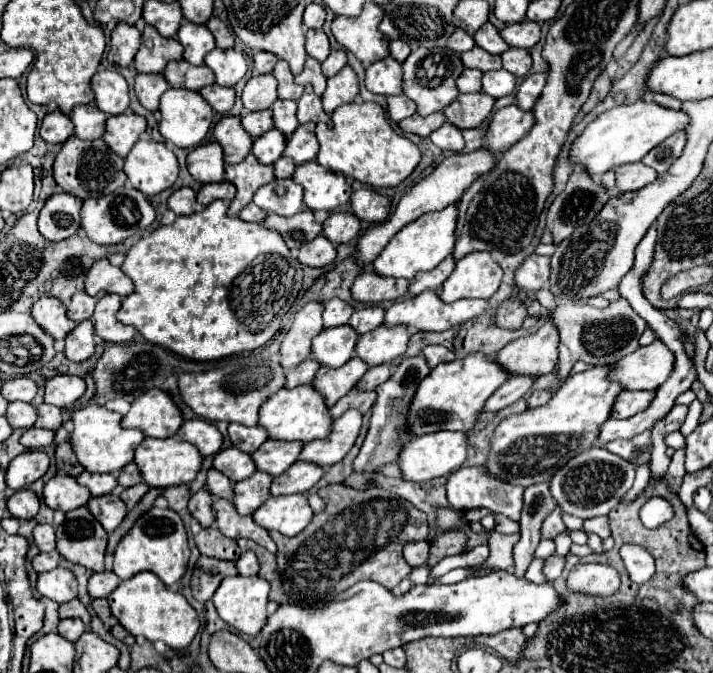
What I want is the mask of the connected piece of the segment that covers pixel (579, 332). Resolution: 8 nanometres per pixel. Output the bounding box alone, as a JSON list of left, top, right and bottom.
[547,299,647,393]

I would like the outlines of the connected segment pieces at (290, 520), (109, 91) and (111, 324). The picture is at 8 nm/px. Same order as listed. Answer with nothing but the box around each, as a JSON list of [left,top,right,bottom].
[[253,493,313,535],[91,69,129,115],[93,295,137,343]]

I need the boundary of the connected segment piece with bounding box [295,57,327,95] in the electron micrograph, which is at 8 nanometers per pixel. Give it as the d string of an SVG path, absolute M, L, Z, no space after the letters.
M307 57L303 73L299 73L299 75L295 77L295 81L301 83L301 85L313 85L315 93L317 93L317 95L323 95L323 91L325 91L325 81L327 81L327 79L325 79L325 75L321 73L321 63L319 63L317 59Z

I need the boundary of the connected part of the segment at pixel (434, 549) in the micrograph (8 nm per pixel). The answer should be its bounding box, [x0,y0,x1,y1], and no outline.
[429,531,469,567]

